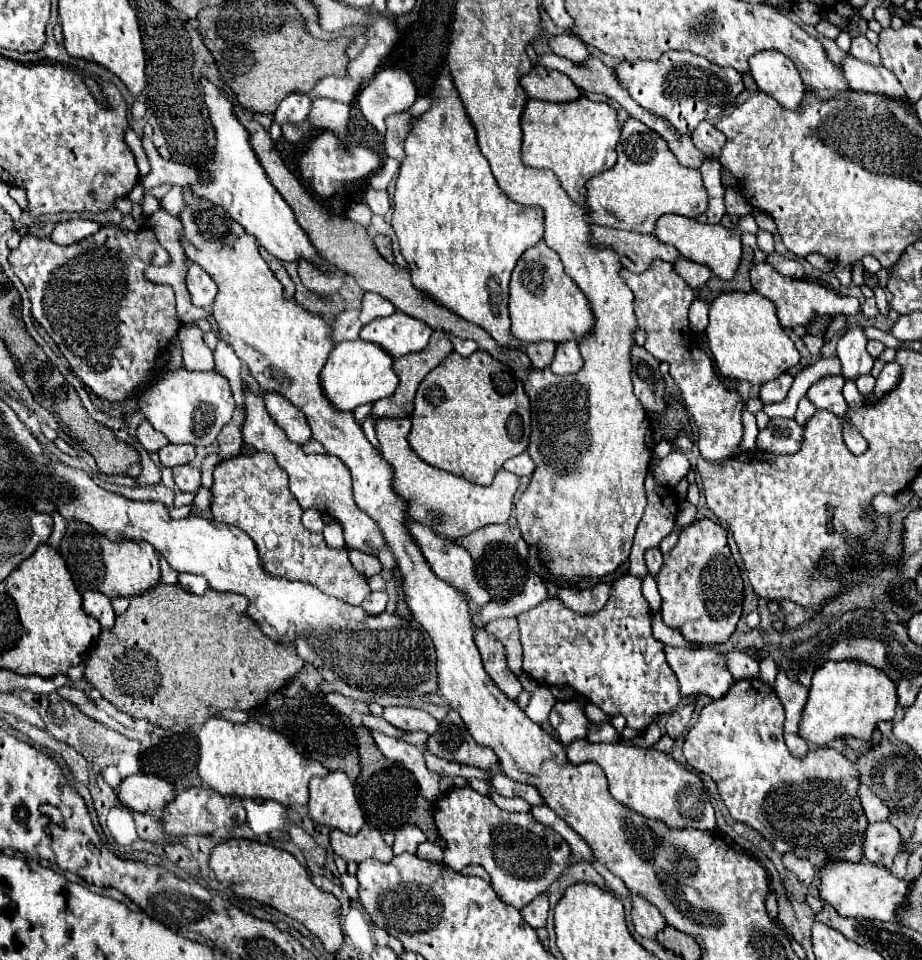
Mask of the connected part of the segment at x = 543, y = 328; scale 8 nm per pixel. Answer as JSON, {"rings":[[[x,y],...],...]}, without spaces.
{"rings":[[[544,241],[530,247],[514,267],[510,279],[508,313],[512,321],[510,333],[522,343],[580,341],[594,325],[584,293],[580,293],[576,283],[564,273],[558,255]]]}

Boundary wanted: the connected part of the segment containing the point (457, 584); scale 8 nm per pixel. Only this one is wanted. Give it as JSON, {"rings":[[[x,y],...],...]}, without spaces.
{"rings":[[[408,519],[408,531],[410,531],[410,535],[416,539],[416,543],[420,545],[420,549],[422,549],[426,561],[428,561],[428,565],[432,567],[432,571],[434,571],[440,579],[444,579],[444,581],[450,583],[454,589],[458,589],[460,593],[464,593],[464,595],[466,595],[472,603],[476,603],[476,605],[482,606],[491,600],[488,591],[486,591],[486,589],[478,583],[478,579],[476,579],[472,555],[470,555],[462,545],[458,545],[456,541],[448,541],[446,537],[440,537],[440,535],[436,535],[436,533],[432,533],[432,529],[428,529],[428,525],[420,525],[420,523],[412,521],[412,519]]]}

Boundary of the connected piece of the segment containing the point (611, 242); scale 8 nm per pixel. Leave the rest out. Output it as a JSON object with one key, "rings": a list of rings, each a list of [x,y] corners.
{"rings":[[[592,225],[592,245],[608,245],[608,249],[616,249],[622,267],[632,269],[634,273],[642,273],[656,257],[670,263],[680,257],[674,245],[664,245],[652,235],[608,229],[600,225]]]}

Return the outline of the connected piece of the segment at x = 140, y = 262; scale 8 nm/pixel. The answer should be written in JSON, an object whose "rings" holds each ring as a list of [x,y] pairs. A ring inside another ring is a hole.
{"rings":[[[104,223],[98,233],[72,245],[56,245],[50,237],[40,239],[24,235],[8,257],[16,275],[28,289],[34,319],[56,341],[74,373],[98,397],[108,401],[124,401],[136,387],[144,387],[152,381],[150,371],[156,353],[164,349],[180,329],[174,289],[144,277],[148,265],[162,267],[170,263],[168,251],[150,229],[142,229],[136,233],[140,239],[132,239],[124,259],[122,251],[112,247],[114,237],[120,233],[128,239],[134,235],[114,223]],[[94,255],[102,257],[100,265],[94,265]],[[100,267],[108,271],[104,271],[106,277],[98,271]]]}

